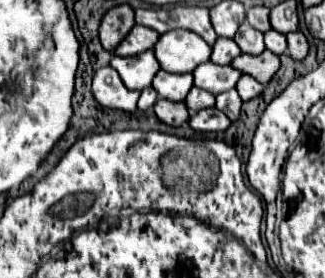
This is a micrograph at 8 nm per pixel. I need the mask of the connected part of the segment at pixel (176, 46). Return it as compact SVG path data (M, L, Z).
M169 30L153 46L155 58L165 72L185 74L211 58L211 46L189 30Z

